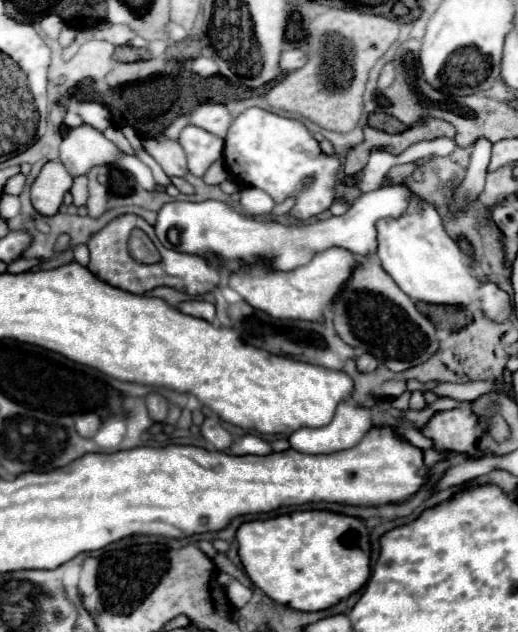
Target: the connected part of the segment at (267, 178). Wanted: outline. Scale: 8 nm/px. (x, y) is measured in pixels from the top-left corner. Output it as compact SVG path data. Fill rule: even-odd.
M249 108L239 114L225 138L223 154L227 170L245 186L255 186L267 192L277 204L295 198L291 216L295 220L307 220L325 212L333 202L333 188L339 184L341 164L335 156L325 156L319 150L317 140L299 120L283 118L263 108ZM311 178L309 184L303 180Z

